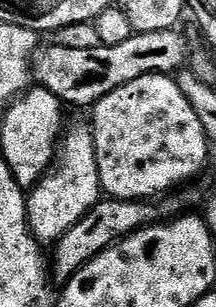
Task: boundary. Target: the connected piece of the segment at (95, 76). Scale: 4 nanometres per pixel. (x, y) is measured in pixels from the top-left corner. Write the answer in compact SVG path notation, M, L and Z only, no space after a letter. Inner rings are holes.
M176 29L150 31L149 33L133 32L126 43L99 45L90 51L77 51L75 47L62 47L55 43L39 50L34 61L34 81L39 88L48 89L64 102L65 106L95 106L110 91L118 91L134 79L151 73L175 74L185 68L189 59L190 44Z

